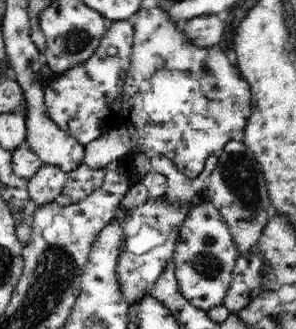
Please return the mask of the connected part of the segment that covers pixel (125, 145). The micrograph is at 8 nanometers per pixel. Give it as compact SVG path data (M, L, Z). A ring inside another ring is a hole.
M110 127L95 141L84 145L84 163L92 169L105 169L135 149L125 128Z

